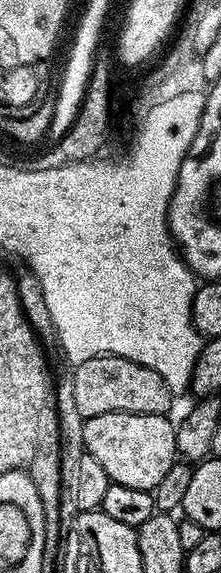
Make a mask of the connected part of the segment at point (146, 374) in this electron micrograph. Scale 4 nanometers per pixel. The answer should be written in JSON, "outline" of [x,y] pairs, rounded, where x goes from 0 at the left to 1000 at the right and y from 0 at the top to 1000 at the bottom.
{"outline":[[[480,618],[425,621],[335,637],[317,660],[330,674],[330,696],[348,702],[348,723],[367,723],[380,733],[421,729],[439,723],[493,723],[498,719],[692,723],[697,726],[756,726],[769,721],[783,686],[765,681],[765,674],[747,674],[747,660],[729,660],[710,646],[674,646],[674,639],[638,639],[638,632]]]}

